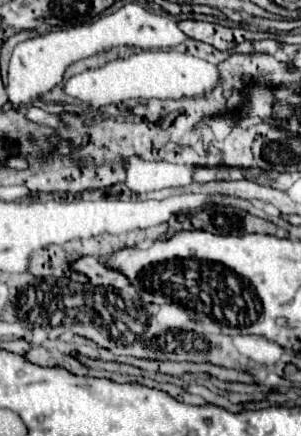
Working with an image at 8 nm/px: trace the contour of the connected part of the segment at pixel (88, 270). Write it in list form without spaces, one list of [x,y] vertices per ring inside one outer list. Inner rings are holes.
[[[79,257],[77,261],[69,263],[71,271],[85,275],[91,285],[103,285],[103,287],[123,287],[127,285],[127,279],[121,273],[115,273],[113,269],[107,269],[99,259],[95,257]]]

